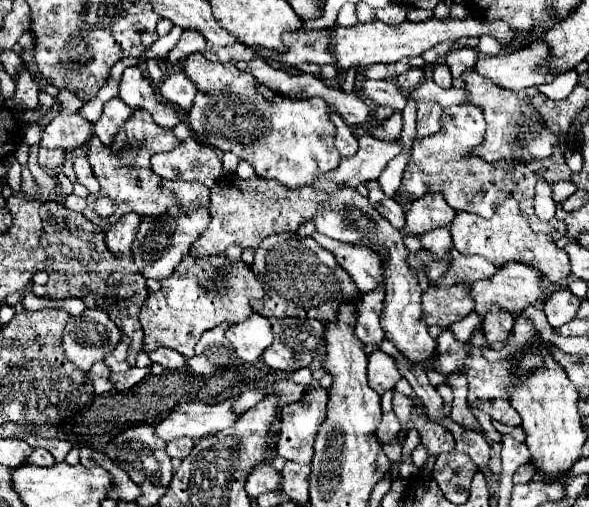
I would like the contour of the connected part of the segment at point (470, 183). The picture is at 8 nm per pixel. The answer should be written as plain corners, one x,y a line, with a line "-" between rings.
476,105
448,107
448,111
444,111
444,127
440,129
440,133
436,133
428,139
420,139
420,143
414,143
412,157
404,169
400,193
404,193
410,199
418,199
426,191
428,193
442,191
446,203
454,211
468,211
468,213
476,213
480,217
492,217
496,205
500,205
508,197
514,197
518,201
520,209
526,213
528,223
534,231
548,233
554,241
564,237
564,221
558,221
558,219
542,221
536,217
534,187
538,181
558,183
558,181
572,179
572,171
564,163
566,145
558,145
558,149
554,149
554,153
546,159
532,159
532,161
500,159
496,163
486,163
482,157
470,153
482,141
484,141
484,111

